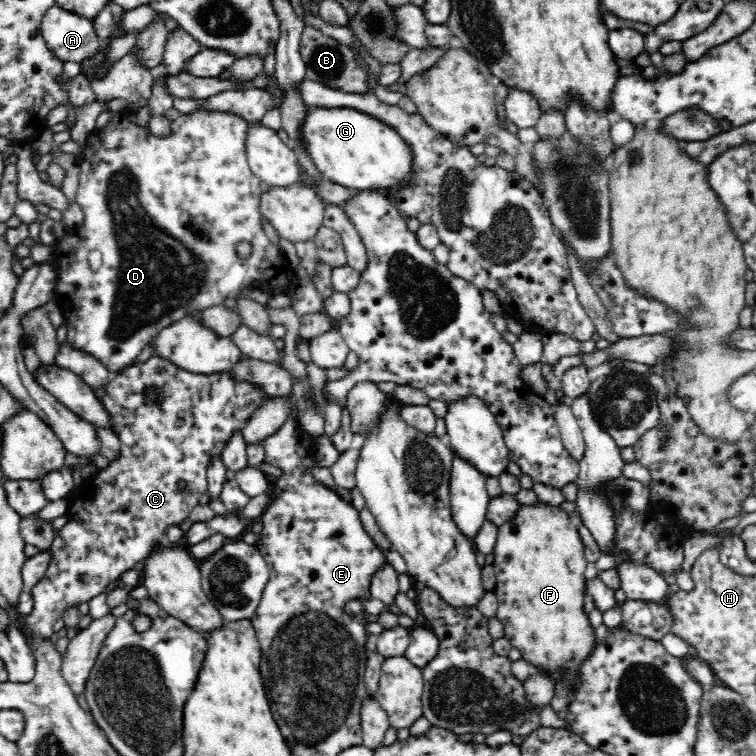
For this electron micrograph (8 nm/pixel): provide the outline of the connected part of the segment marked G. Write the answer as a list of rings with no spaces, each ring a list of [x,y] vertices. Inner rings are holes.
[[[310,108],[300,134],[310,159],[325,180],[349,189],[374,189],[389,195],[407,181],[412,170],[412,151],[391,126],[353,108]]]

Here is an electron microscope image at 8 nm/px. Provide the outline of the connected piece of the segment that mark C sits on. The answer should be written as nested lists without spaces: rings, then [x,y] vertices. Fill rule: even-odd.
[[[154,355],[143,363],[132,364],[112,375],[101,401],[111,416],[113,431],[120,443],[120,456],[94,476],[85,479],[68,499],[68,523],[58,530],[54,538],[50,550],[52,561],[44,578],[30,589],[33,609],[26,616],[28,635],[51,639],[53,634],[63,634],[66,629],[63,623],[66,607],[78,607],[82,602],[88,602],[121,574],[148,559],[161,544],[167,528],[179,527],[184,523],[199,504],[202,494],[208,491],[207,468],[210,459],[221,454],[232,433],[240,432],[260,405],[264,402],[279,403],[279,398],[268,396],[260,387],[245,381],[234,381],[230,372],[194,374]],[[150,386],[159,390],[157,403],[142,399],[144,390]]]

